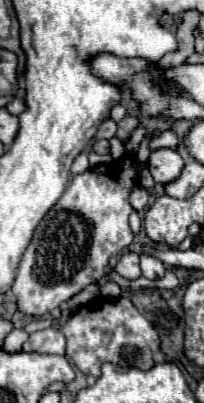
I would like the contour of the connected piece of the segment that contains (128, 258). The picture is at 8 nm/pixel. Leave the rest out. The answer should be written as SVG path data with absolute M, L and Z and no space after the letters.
M125 252L125 254L119 258L119 262L117 262L117 266L115 266L115 272L121 274L123 278L127 278L127 280L139 278L139 276L141 276L139 254L135 254L135 252Z

